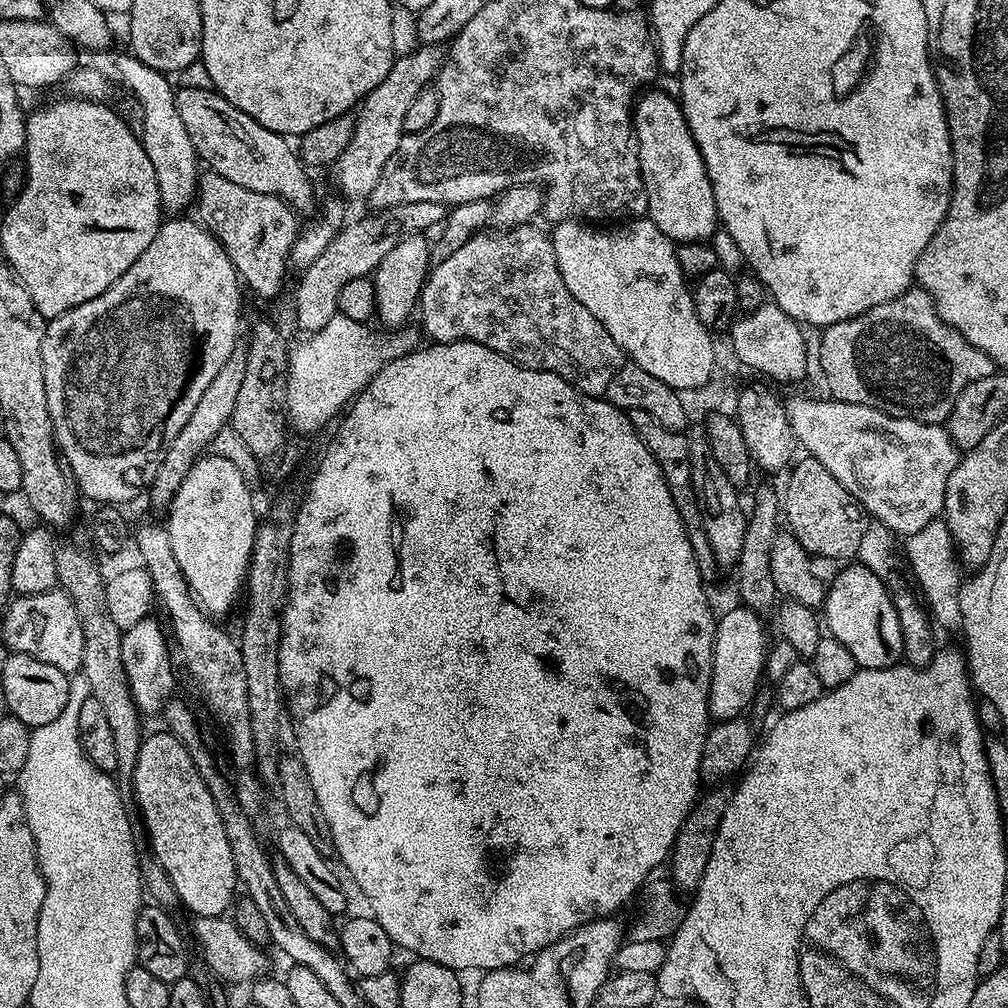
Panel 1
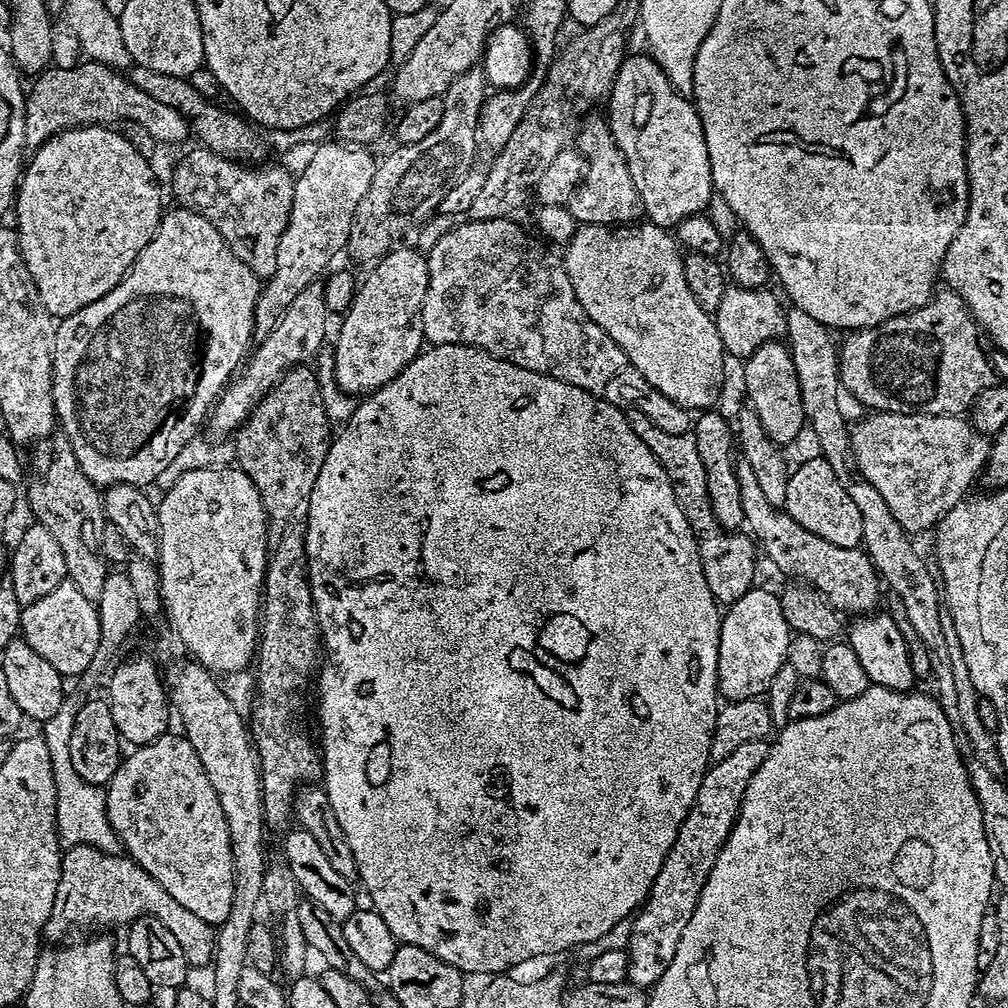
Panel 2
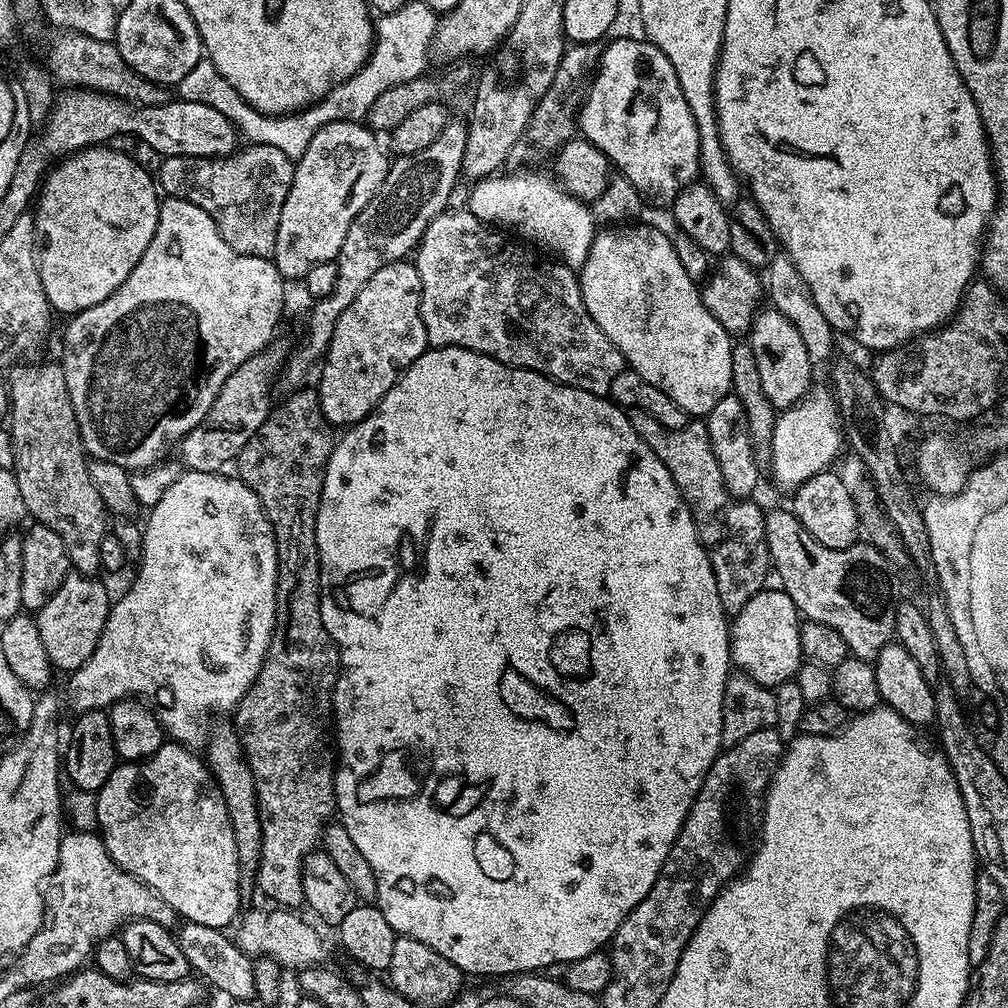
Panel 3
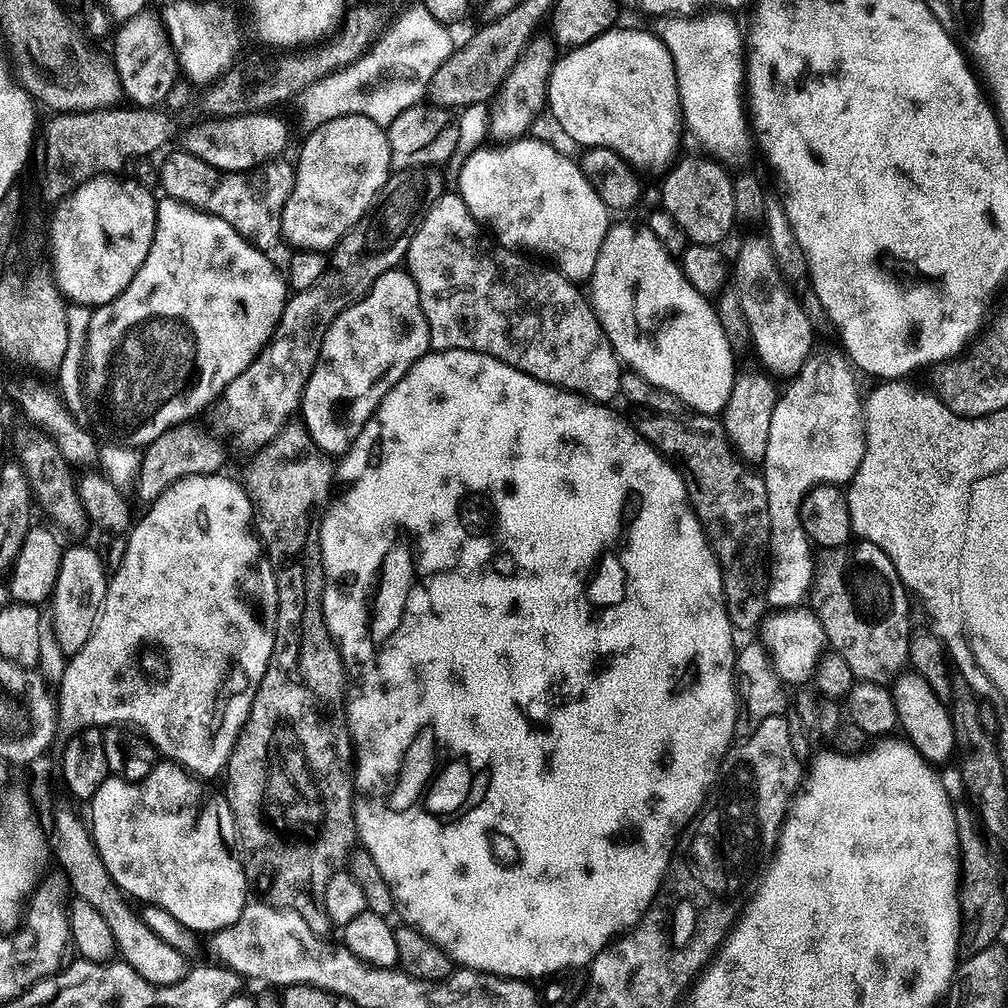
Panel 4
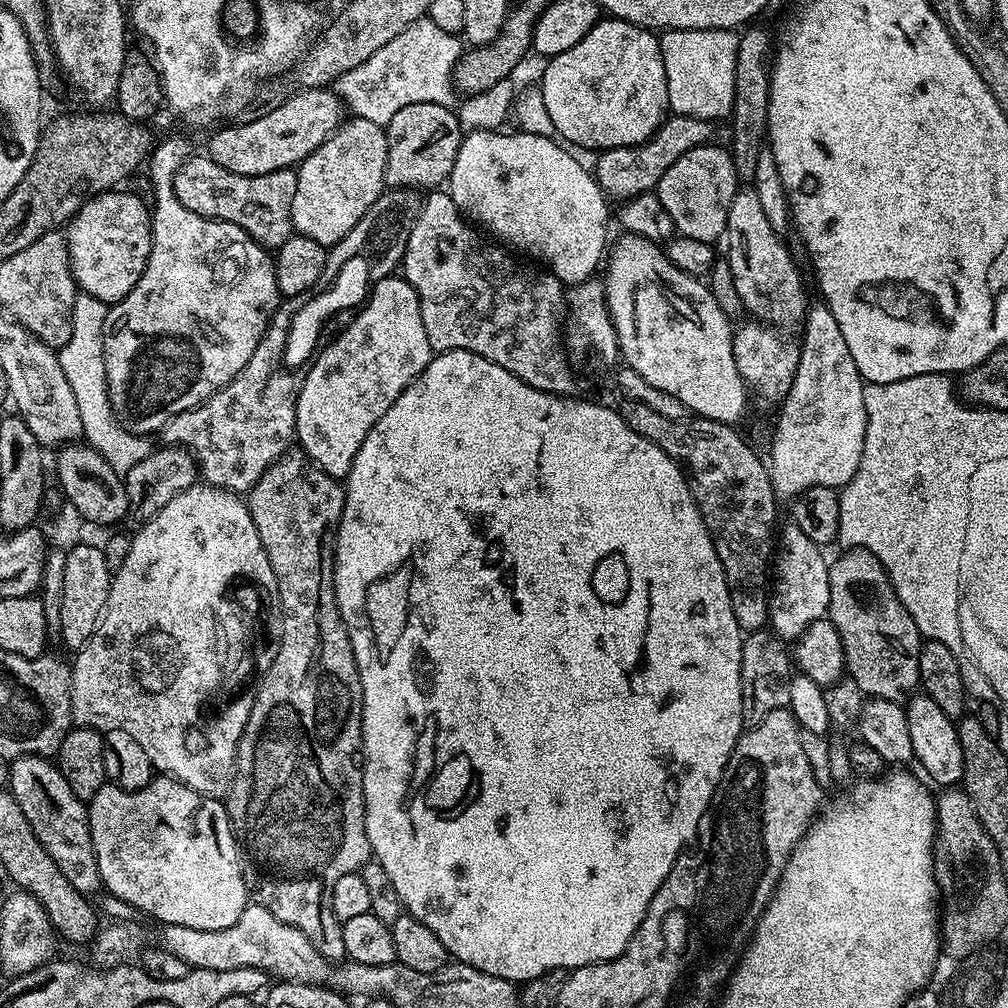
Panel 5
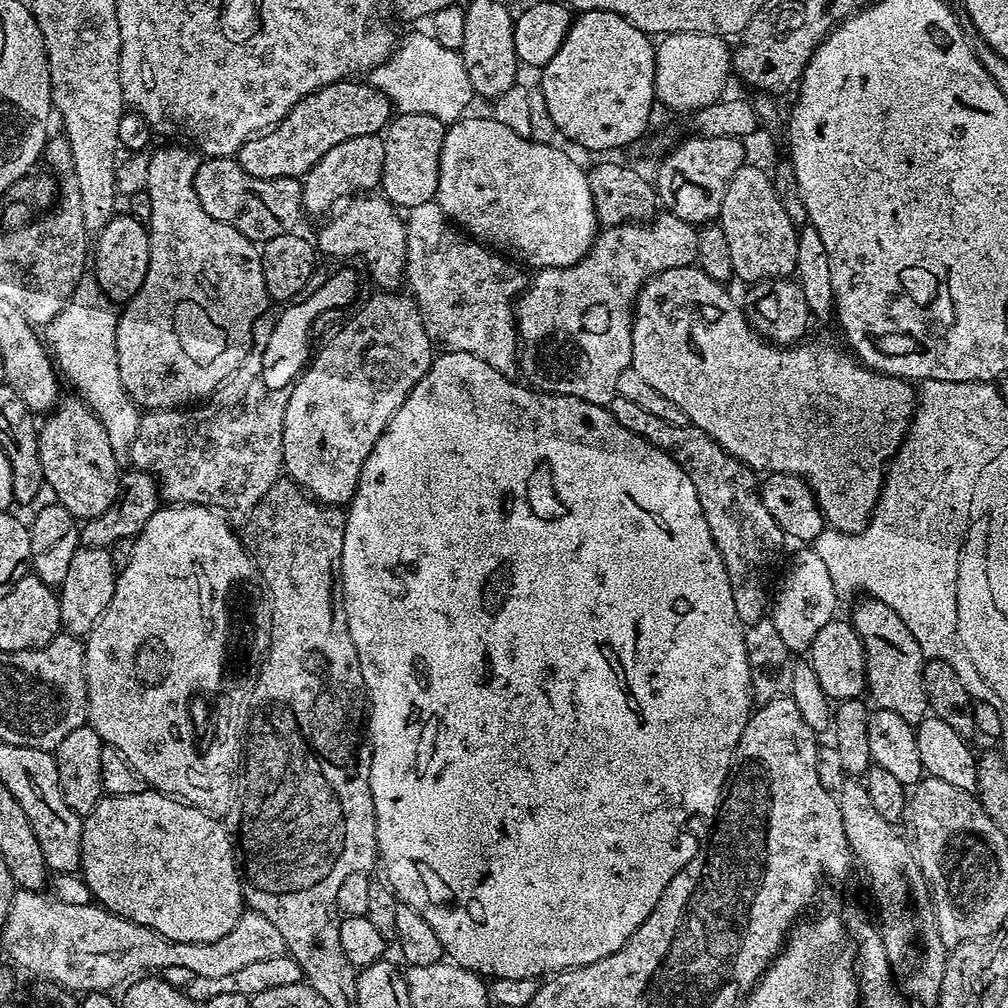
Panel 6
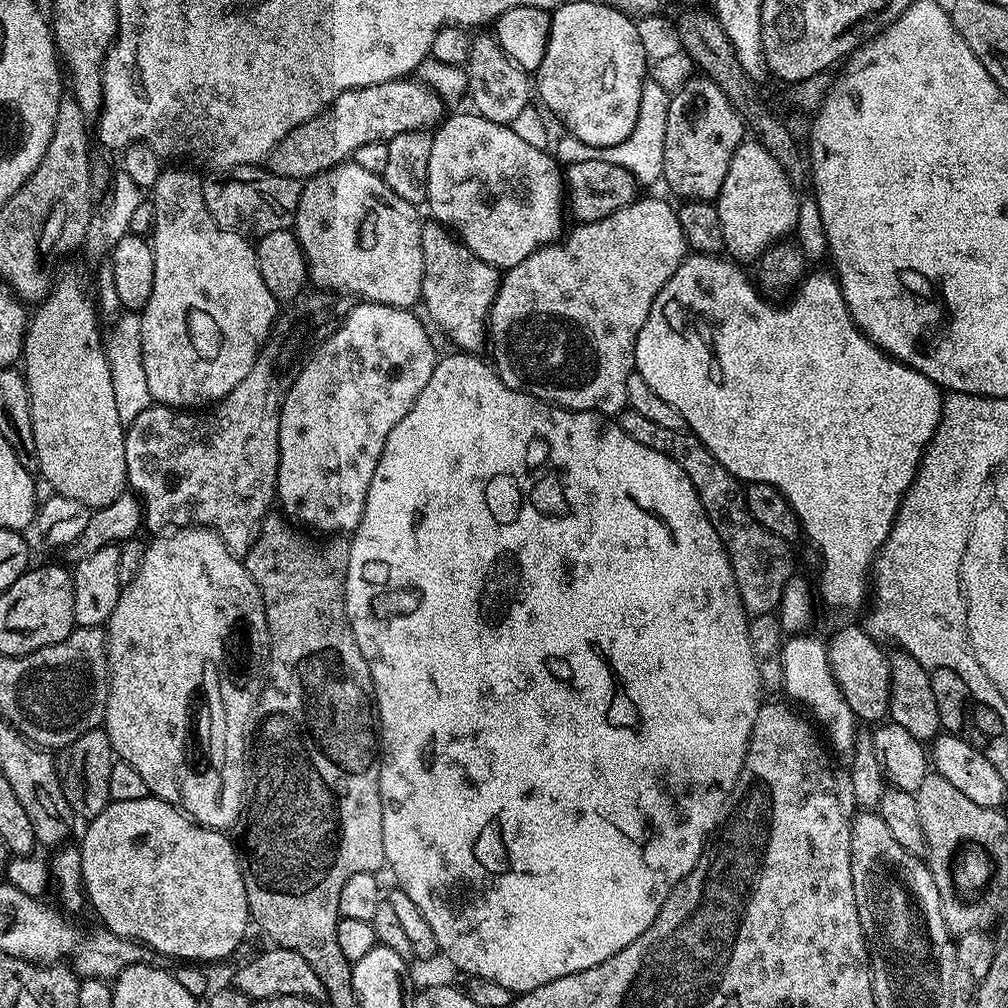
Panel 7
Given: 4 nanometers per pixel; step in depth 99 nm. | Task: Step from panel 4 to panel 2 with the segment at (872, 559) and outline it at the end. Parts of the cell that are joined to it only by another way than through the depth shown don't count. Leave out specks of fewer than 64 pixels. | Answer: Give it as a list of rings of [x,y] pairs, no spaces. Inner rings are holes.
[[[742,458],[736,460],[736,477],[742,494],[742,514],[747,531],[754,537],[763,555],[765,552],[772,559],[778,571],[807,584],[809,588],[816,588],[841,614],[872,614],[877,611],[876,603],[882,600],[882,581],[863,547],[834,546],[834,542],[826,542],[826,538],[810,534],[806,526],[794,522],[787,512],[770,506],[758,486],[758,478]]]

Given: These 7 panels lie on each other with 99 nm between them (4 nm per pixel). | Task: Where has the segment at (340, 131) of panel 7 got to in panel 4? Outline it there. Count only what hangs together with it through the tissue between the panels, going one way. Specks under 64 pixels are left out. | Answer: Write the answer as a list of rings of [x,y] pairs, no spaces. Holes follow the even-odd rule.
[[[253,111],[247,115],[201,118],[184,132],[183,151],[202,158],[221,172],[249,172],[260,164],[277,159],[288,144],[288,128],[267,111]]]

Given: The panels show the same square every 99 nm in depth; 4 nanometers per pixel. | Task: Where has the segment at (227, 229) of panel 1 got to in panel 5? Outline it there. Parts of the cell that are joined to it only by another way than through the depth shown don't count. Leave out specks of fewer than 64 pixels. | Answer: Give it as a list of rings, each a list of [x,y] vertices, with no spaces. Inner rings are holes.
[[[207,154],[187,157],[174,174],[174,194],[186,210],[210,220],[225,220],[243,230],[251,240],[265,250],[275,250],[293,235],[290,206],[294,202],[296,174],[293,169],[283,168],[270,174],[247,176],[234,174]]]

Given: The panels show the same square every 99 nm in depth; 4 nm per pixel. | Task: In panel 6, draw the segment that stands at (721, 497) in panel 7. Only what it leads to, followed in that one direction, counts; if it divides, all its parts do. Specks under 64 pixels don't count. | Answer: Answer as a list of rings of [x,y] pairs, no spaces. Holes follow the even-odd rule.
[[[618,395],[606,407],[614,414],[614,418],[618,418],[618,422],[622,422],[622,426],[626,426],[626,430],[646,438],[646,442],[670,454],[670,458],[674,458],[674,462],[678,462],[678,466],[686,470],[686,478],[690,478],[690,482],[694,482],[694,490],[698,490],[698,502],[702,502],[702,514],[706,514],[706,526],[710,526],[710,534],[718,546],[718,554],[722,554],[722,562],[730,578],[730,590],[734,598],[734,610],[738,610],[738,618],[745,626],[765,619],[769,615],[770,597],[774,592],[772,575],[775,574],[776,563],[784,552],[786,537],[778,522],[774,522],[774,518],[770,518],[769,512],[766,511],[766,506],[760,497],[757,473],[747,468],[738,458],[730,455],[722,446],[718,446],[714,438],[710,438],[701,428],[695,428],[693,424],[670,426],[663,418],[649,414],[647,410],[642,410],[642,406]]]

